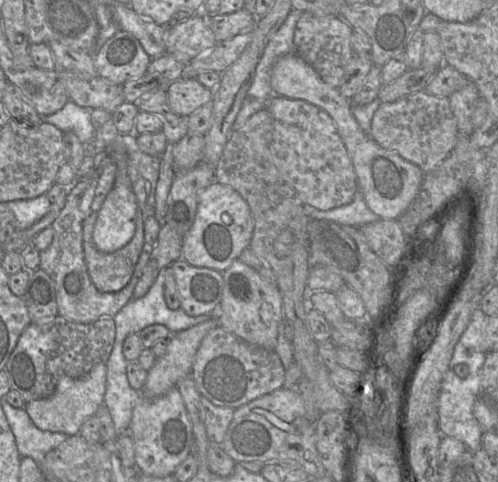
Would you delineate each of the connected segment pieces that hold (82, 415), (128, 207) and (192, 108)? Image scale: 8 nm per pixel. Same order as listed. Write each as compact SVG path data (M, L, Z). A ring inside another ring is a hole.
M99 363L79 378L61 377L51 396L28 402L24 408L34 425L40 430L60 432L67 436L77 435L83 422L95 415L101 405L105 405L106 379L106 363Z
M114 141L107 146L106 150L116 164L117 171L113 188L105 197L105 200L97 213L92 238L99 251L111 253L125 246L133 237L138 203L127 174L128 155L126 150Z
M183 76L168 83L166 92L170 108L180 117L189 117L212 101L214 90L205 87L196 77Z

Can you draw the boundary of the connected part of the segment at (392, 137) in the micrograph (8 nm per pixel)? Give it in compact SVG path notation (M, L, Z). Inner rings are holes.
M423 90L394 102L381 103L372 118L370 136L381 147L397 152L402 158L417 165L425 174L446 159L454 148L457 141L457 120L449 98L430 95Z

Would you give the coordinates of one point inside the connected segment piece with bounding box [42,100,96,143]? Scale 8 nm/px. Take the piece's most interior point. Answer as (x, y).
(73, 118)

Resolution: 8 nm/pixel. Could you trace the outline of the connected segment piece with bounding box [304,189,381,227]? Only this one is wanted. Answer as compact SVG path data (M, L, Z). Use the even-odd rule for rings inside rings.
M359 189L349 204L331 210L319 210L313 206L304 205L304 212L309 219L324 219L354 227L361 227L381 219L380 216L368 208L364 196Z

